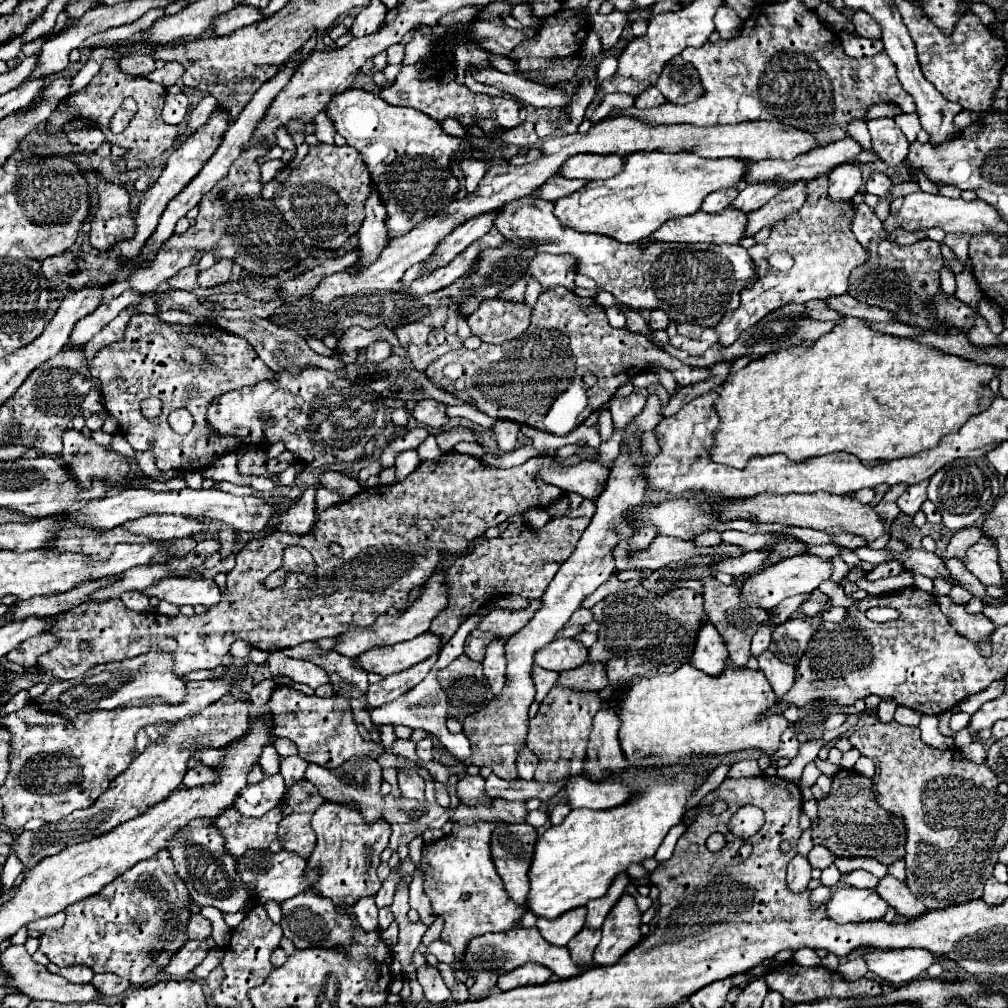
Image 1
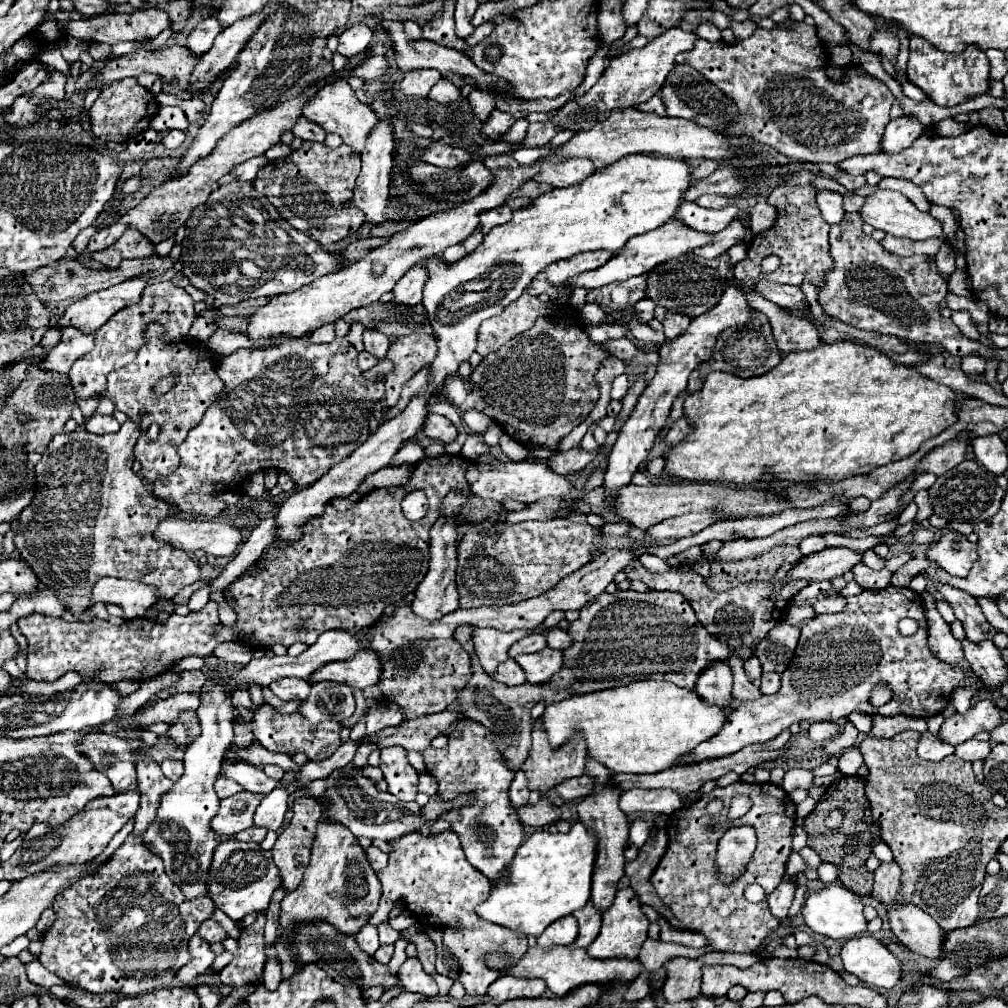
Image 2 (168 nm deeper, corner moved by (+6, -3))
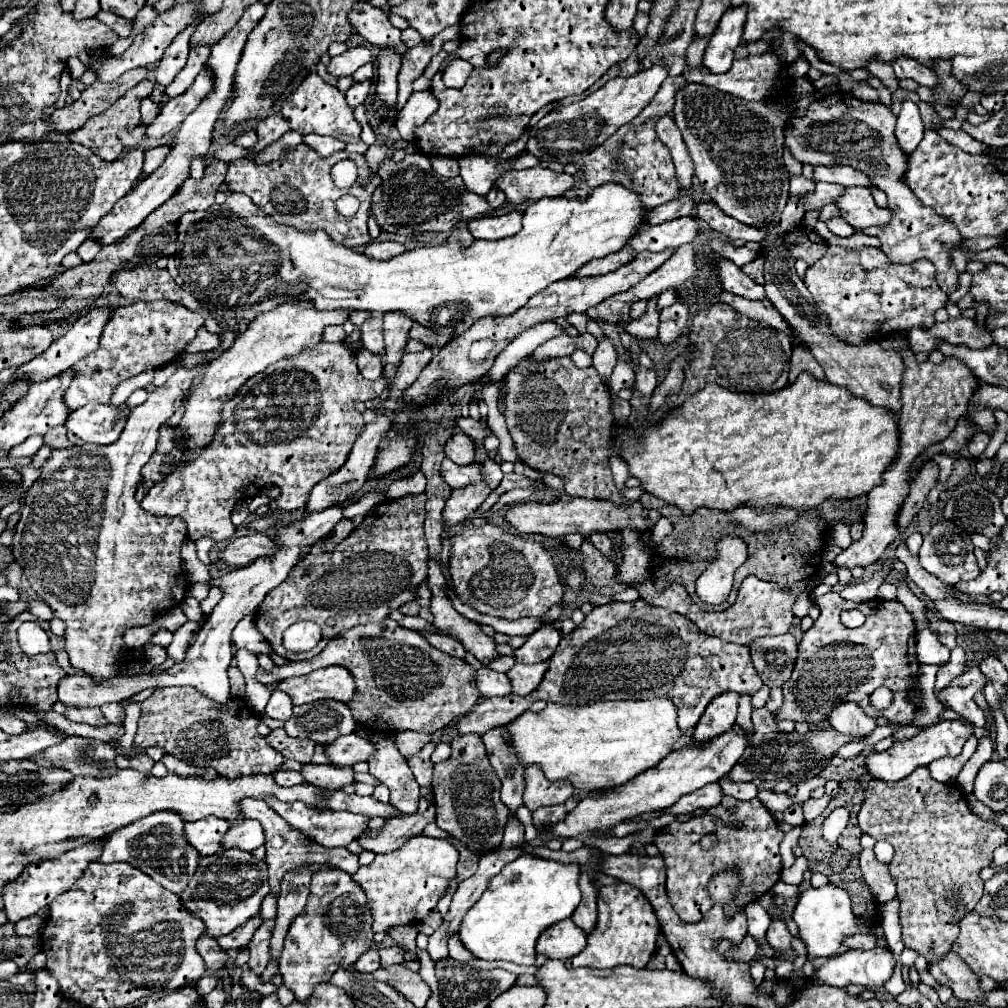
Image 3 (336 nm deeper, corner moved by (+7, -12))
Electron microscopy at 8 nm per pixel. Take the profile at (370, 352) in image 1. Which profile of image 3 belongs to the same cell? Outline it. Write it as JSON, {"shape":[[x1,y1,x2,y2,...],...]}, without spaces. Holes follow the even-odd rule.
{"shape":[[374,313,374,317,366,319,362,323,362,345,374,353,374,355,384,355,384,337,382,337,382,315]]}

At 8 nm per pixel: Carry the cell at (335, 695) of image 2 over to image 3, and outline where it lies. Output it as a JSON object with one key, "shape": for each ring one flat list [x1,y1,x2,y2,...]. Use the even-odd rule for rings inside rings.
{"shape":[[324,699,294,707,284,729,290,737,308,737,314,743,332,743,336,737,354,731,354,717,346,703]]}

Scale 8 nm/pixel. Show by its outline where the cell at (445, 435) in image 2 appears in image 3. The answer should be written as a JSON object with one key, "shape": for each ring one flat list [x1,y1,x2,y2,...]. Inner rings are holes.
{"shape":[[454,433,444,445,444,453,454,463,468,465,474,461,474,441,464,433]]}

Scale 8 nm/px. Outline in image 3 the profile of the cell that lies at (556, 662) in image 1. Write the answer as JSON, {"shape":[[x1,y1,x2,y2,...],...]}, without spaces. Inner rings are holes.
{"shape":[[516,663,508,671,508,677,512,681,512,693,514,695,528,695,528,693,532,693,540,685,546,669,548,669,548,663,534,663,534,665]]}

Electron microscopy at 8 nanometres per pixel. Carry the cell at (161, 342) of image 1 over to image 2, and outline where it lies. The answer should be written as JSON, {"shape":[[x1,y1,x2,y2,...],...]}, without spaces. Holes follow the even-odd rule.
{"shape":[[149,324,147,328,147,342,145,346,139,350,137,358,127,364,121,370,115,370,107,376,107,392,103,396,111,398,117,406,117,410,125,412,129,418,137,420,137,412,143,406,145,410,149,410,149,414,139,416,139,426,145,434,145,430,151,424,159,424,159,438,155,442,145,440,145,436,139,438,137,446,135,446,135,458,141,462,141,474,147,480,155,480,157,476,167,476,173,472,173,468,177,468,179,464,179,456,177,456,177,448,179,444,185,440,187,432,199,424,199,418,203,418,205,410,219,398,219,394,223,392,223,382,215,372,215,362,209,360,209,352,205,346,201,344,189,344,189,342,181,342,181,344,165,344,161,340,163,332,159,324],[179,372,179,382,177,386,159,396,153,392,153,384,159,382,161,378]]}

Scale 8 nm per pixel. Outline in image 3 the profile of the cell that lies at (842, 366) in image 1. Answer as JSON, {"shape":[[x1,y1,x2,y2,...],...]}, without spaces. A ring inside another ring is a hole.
{"shape":[[800,373,794,383,788,383,780,391,772,393,738,393,738,391,728,391,716,383,708,383,702,391,694,393,684,401,680,409,674,409,666,419,662,419,656,427,650,427,644,431,642,439,634,439,630,431,624,431,624,443,620,449,620,457,628,463,630,475,638,477,642,481,644,491,664,499,670,505,680,507,684,513,692,513,698,507,714,507,714,509,732,509,736,505,754,505,754,507,776,507,776,505,786,505,794,509,812,509,820,501,828,497,838,497,838,499,850,499,850,497,860,497,866,495,872,487,882,483,882,475,892,465,898,457,900,451,900,431,898,431,898,415,886,407,874,407,862,397,856,397,852,391,840,385,832,385,824,379,812,377,812,373]]}

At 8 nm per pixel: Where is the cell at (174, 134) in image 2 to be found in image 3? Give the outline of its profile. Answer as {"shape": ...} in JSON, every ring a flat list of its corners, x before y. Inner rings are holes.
{"shape":[[158,145,158,147,152,147,144,153,144,177,150,175,156,167,160,167,164,163,170,149,172,149,172,145]]}

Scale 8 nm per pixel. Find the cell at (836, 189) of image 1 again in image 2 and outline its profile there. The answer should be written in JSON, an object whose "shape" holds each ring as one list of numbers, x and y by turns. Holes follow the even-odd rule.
{"shape":[[823,190,817,194,817,206,821,210,821,216,829,224,839,224,843,220,843,196,839,192]]}

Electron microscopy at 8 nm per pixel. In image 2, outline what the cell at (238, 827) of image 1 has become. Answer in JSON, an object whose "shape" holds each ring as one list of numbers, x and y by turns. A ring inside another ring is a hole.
{"shape":[[247,828,245,832,239,832,237,834,237,840,243,840,243,842,263,842,267,830,265,828]]}

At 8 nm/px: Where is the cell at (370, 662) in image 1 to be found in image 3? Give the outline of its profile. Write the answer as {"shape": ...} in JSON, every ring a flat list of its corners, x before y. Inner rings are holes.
{"shape":[[342,665,322,667,302,677,284,679,276,687,288,693,294,705,304,705,318,699,336,699,348,703,356,695,356,681]]}

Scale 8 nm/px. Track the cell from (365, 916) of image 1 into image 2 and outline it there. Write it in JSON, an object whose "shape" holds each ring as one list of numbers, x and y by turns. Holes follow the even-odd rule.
{"shape":[[367,924,361,932,357,932,355,940,357,940,359,948,361,948,363,952,367,952,367,954,375,954,375,952,377,952,377,948,379,948,377,928,375,928,375,926,371,926,371,924]]}

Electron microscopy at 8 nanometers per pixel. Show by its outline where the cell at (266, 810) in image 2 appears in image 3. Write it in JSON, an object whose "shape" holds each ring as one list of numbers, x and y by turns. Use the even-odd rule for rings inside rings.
{"shape":[[244,819,240,825,232,825,228,831,228,837,224,837,224,849,238,847,244,851,254,851,256,847,264,845,266,835,256,819]]}

